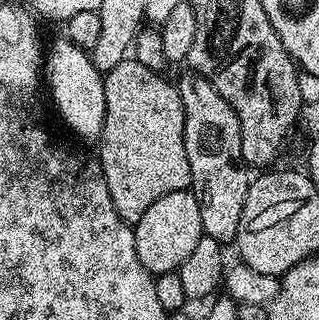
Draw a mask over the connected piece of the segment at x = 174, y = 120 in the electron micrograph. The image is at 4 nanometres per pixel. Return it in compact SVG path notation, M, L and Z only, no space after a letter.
M128 56L117 68L106 71L103 80L105 120L97 139L97 157L109 196L113 196L113 208L117 208L117 216L128 224L139 222L161 196L191 185L179 91L163 77L160 71L145 68L134 56Z

